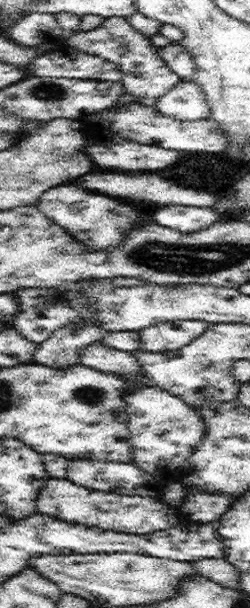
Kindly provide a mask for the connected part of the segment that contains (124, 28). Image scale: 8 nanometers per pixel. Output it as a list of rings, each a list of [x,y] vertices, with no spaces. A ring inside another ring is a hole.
[[[110,17],[98,29],[69,33],[64,39],[67,47],[82,50],[89,54],[100,55],[119,64],[126,74],[123,83],[127,91],[142,101],[154,103],[174,90],[183,78],[161,56],[161,50],[143,31],[130,23],[129,17]]]

